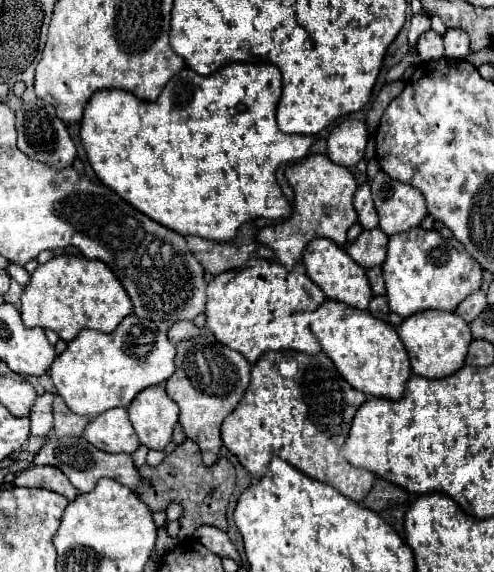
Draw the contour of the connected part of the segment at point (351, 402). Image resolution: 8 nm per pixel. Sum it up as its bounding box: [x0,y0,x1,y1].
[222,352,376,502]

